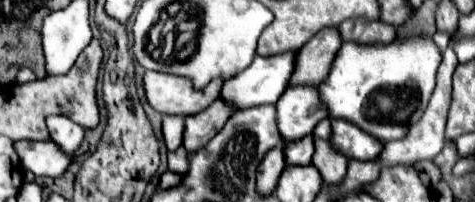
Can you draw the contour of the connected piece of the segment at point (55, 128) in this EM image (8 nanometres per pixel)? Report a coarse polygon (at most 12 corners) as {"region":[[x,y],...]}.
{"region":[[49,116],[51,140],[69,156],[83,142],[83,128],[67,116]]}

